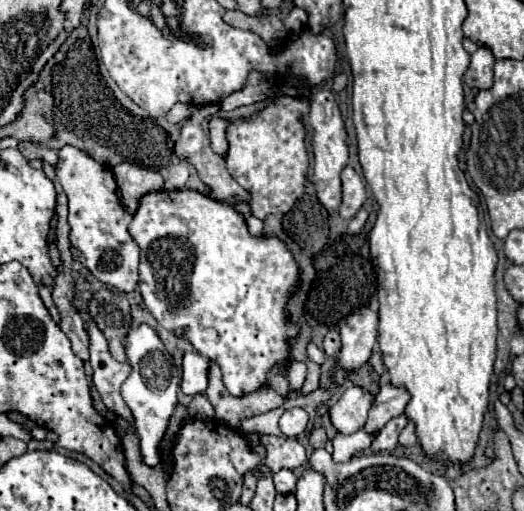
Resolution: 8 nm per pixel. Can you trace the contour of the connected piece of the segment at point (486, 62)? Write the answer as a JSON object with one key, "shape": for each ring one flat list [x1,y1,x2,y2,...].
{"shape":[[479,48,477,52,471,54,471,64,465,72,465,82,473,88,491,88,493,84,493,66,495,66,495,58,491,54,489,48]]}

